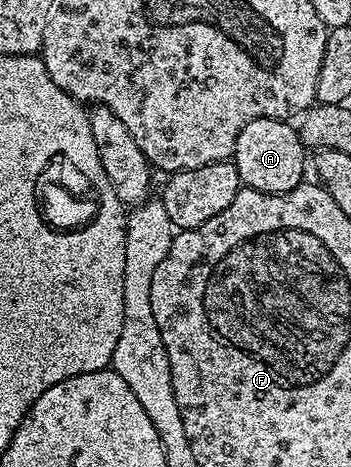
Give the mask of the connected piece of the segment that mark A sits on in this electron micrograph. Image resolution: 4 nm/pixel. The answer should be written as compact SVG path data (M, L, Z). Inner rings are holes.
M256 118L256 122L248 122L248 126L240 130L232 162L245 187L261 192L287 192L303 183L305 176L302 175L306 168L308 172L308 150L302 145L298 129L293 123L272 118Z

